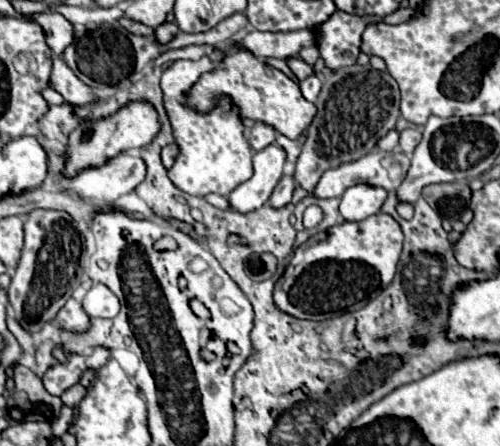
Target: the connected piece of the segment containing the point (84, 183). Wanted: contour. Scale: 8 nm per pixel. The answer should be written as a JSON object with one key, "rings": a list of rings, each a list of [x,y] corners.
{"rings":[[[45,150],[47,152],[47,166],[49,166],[49,172],[53,176],[55,182],[61,184],[63,190],[67,190],[69,194],[75,194],[79,198],[85,198],[85,200],[91,200],[91,202],[115,202],[119,196],[131,192],[145,176],[145,164],[143,160],[135,154],[135,152],[123,152],[115,158],[109,158],[105,160],[101,166],[89,166],[89,168],[83,168],[79,170],[73,178],[65,176],[65,162],[67,162],[67,152],[53,152],[53,150]]]}

